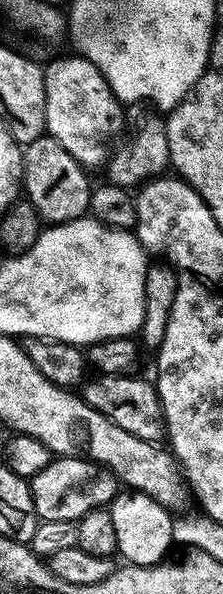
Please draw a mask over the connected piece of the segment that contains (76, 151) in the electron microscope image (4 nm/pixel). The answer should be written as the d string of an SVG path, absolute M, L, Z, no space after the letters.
M52 57L46 63L43 75L45 76L45 96L51 94L51 125L46 128L51 137L56 138L84 168L99 166L108 161L107 145L125 130L125 110L115 93L109 88L105 76L95 67L88 58Z

